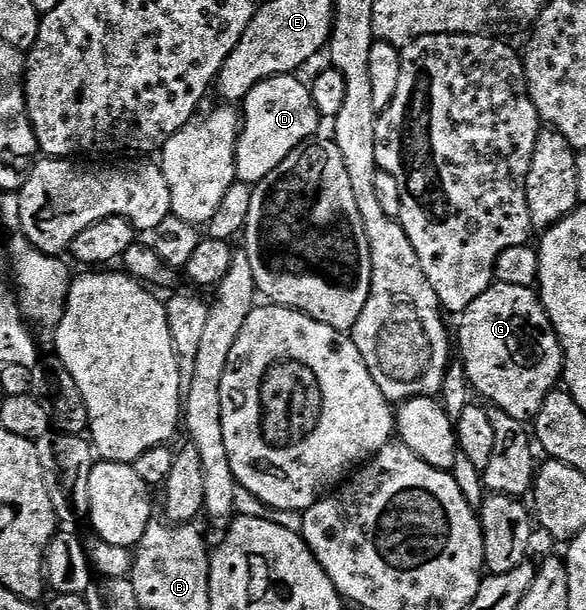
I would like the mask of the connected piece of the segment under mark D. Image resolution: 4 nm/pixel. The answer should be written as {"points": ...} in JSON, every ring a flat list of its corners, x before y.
{"points":[[294,74,258,83,244,101,244,119,237,148,237,179,251,186,263,183,300,146,313,139,322,121,311,87]]}

